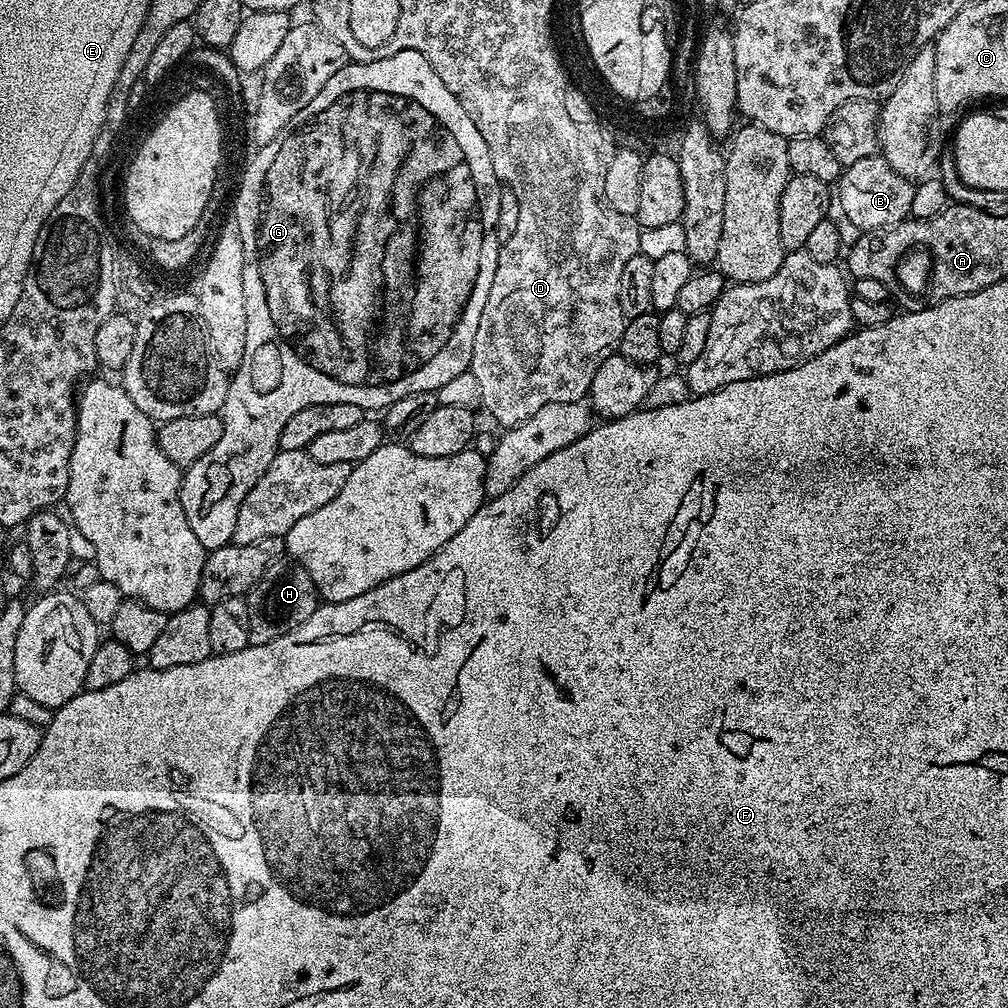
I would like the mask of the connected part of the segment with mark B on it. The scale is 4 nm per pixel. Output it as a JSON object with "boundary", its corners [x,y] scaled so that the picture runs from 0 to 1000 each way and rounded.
{"boundary":[[[874,153],[863,157],[851,157],[851,161],[840,164],[833,172],[831,189],[834,192],[838,214],[854,230],[868,226],[882,226],[902,217],[907,200],[907,183],[887,169],[880,157]]]}

